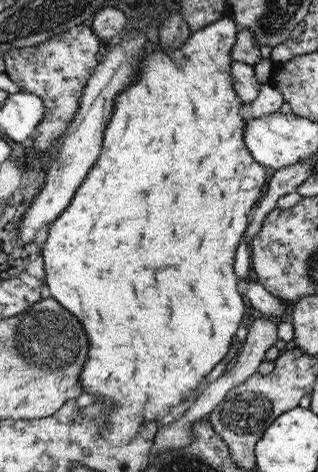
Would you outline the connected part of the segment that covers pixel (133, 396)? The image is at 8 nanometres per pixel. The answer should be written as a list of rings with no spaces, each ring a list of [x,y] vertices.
[[[227,16],[210,23],[199,31],[194,31],[175,52],[164,52],[158,39],[153,39],[140,63],[139,75],[133,85],[118,93],[114,101],[114,113],[110,117],[102,139],[102,153],[96,164],[90,169],[74,199],[62,216],[49,228],[45,246],[42,249],[45,283],[50,289],[51,298],[55,298],[65,310],[69,310],[79,321],[90,339],[88,360],[84,371],[80,373],[80,384],[84,392],[101,397],[98,402],[111,404],[111,412],[104,420],[97,417],[99,435],[113,447],[129,445],[131,439],[143,431],[147,422],[155,422],[172,406],[186,400],[194,391],[201,388],[206,375],[223,361],[229,353],[229,345],[239,329],[239,323],[245,315],[245,301],[237,291],[237,275],[233,271],[237,245],[247,229],[249,211],[255,207],[263,185],[267,183],[267,169],[255,159],[246,145],[244,127],[248,105],[233,89],[231,66],[234,62],[231,53],[236,44],[238,24]]]

